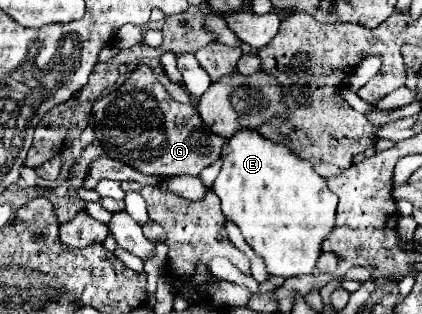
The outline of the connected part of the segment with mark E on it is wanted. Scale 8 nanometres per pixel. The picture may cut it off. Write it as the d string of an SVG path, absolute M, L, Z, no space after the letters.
M242 128L228 140L228 154L222 156L222 168L212 190L222 202L226 220L234 222L240 228L244 240L258 256L264 258L270 276L290 278L314 272L314 264L320 256L320 244L334 226L338 196L328 188L326 178L314 172L308 160L300 160L296 152L290 152L290 148L284 144L274 144L258 130Z

